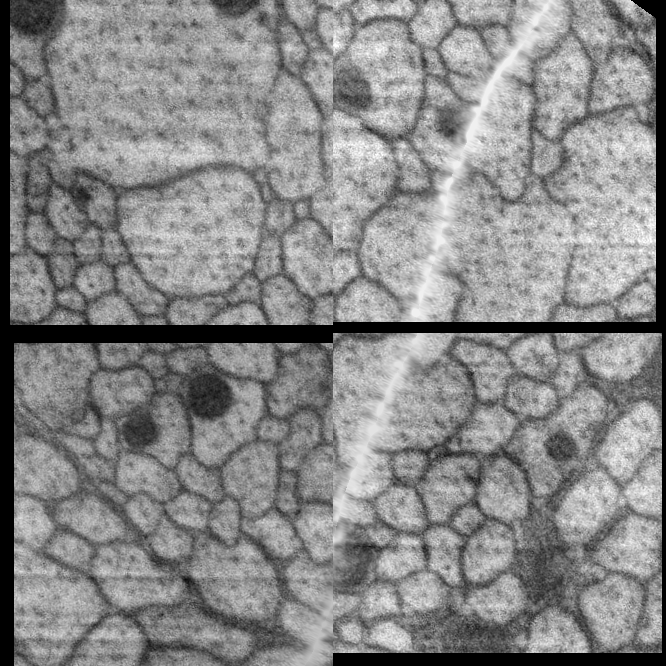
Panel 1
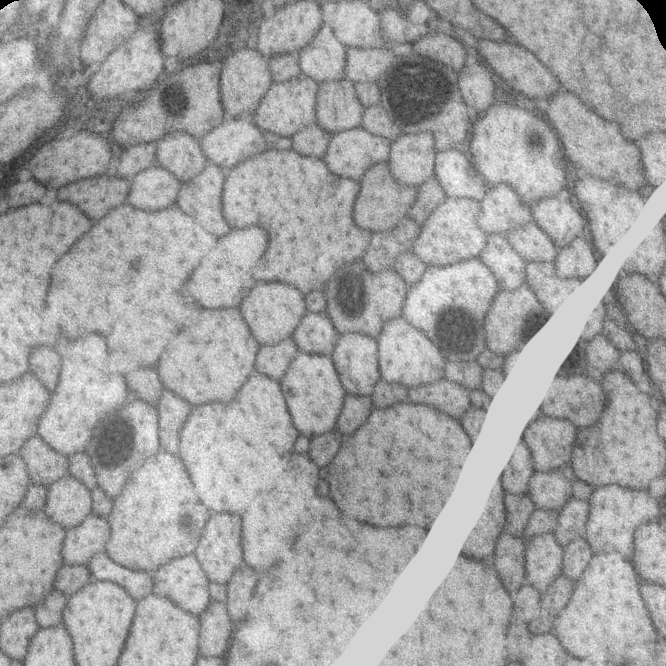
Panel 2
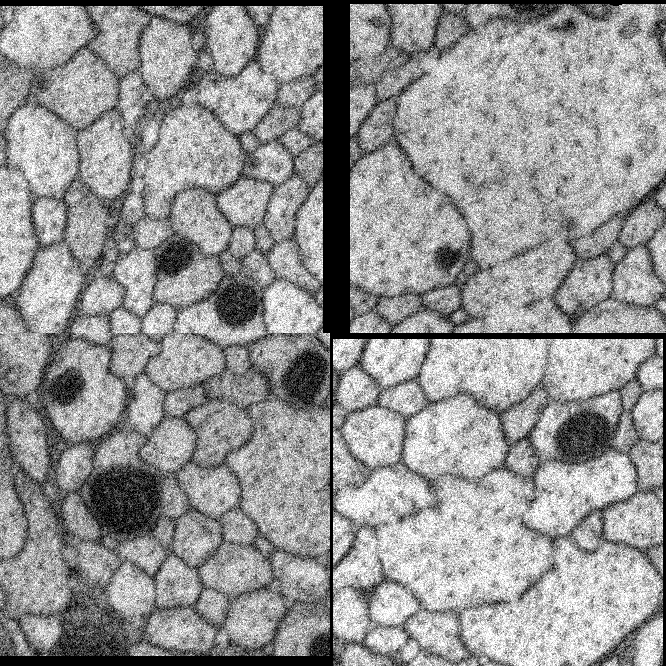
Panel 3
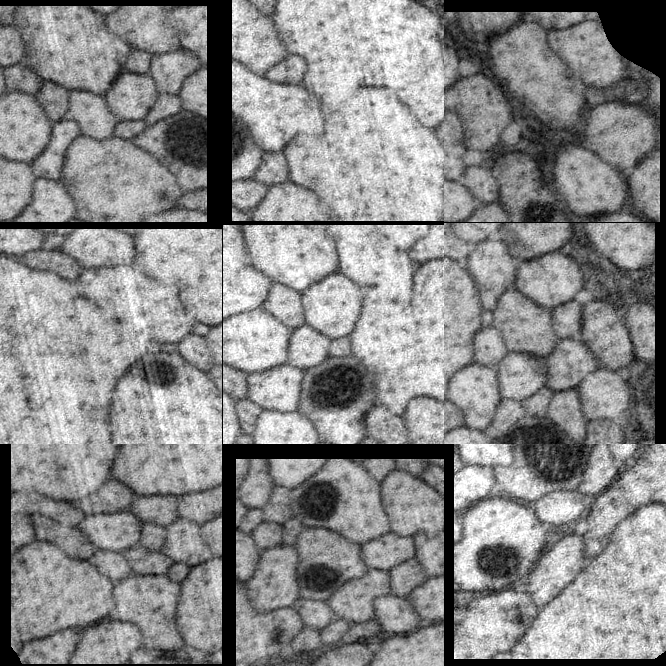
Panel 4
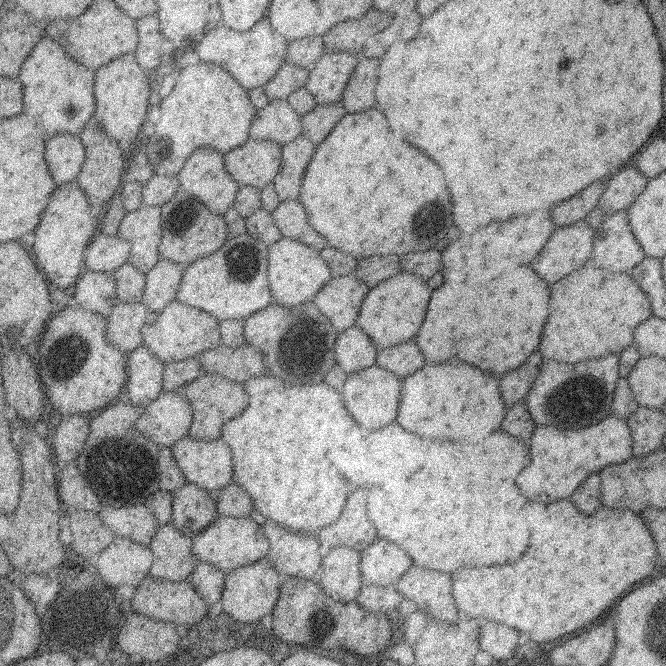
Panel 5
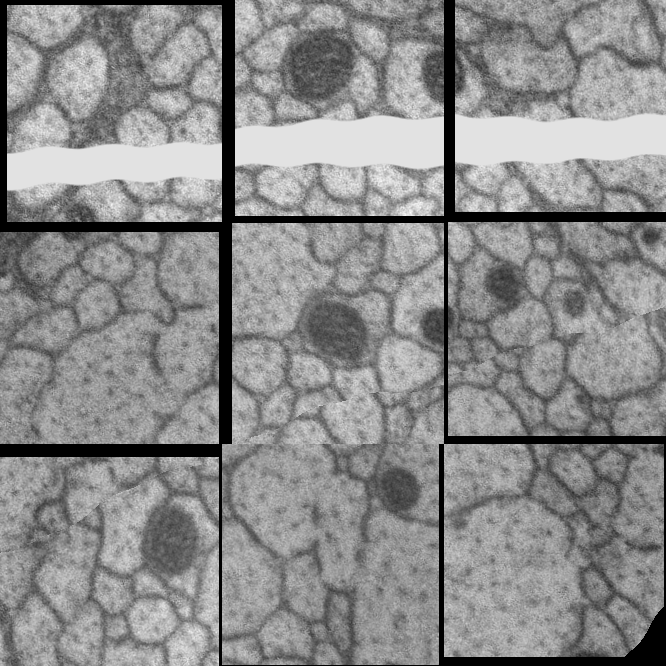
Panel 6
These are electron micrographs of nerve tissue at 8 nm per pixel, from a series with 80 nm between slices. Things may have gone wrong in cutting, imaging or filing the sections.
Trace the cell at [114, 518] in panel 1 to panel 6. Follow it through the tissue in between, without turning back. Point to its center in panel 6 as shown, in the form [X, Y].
[581, 233]

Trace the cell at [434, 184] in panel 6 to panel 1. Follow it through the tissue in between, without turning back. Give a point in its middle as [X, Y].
[225, 522]

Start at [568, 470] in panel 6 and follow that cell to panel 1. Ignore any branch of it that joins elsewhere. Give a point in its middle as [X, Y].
[69, 222]

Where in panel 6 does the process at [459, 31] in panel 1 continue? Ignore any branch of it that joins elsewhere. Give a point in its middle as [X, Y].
[152, 620]

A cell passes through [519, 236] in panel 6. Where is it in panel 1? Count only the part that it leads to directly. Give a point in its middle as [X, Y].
[136, 472]

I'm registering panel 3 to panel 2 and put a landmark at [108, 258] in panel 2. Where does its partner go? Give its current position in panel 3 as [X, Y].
[471, 569]

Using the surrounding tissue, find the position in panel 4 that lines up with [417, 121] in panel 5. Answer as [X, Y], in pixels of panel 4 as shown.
[90, 443]

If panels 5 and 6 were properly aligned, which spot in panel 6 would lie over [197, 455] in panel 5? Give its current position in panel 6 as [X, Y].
[299, 183]

